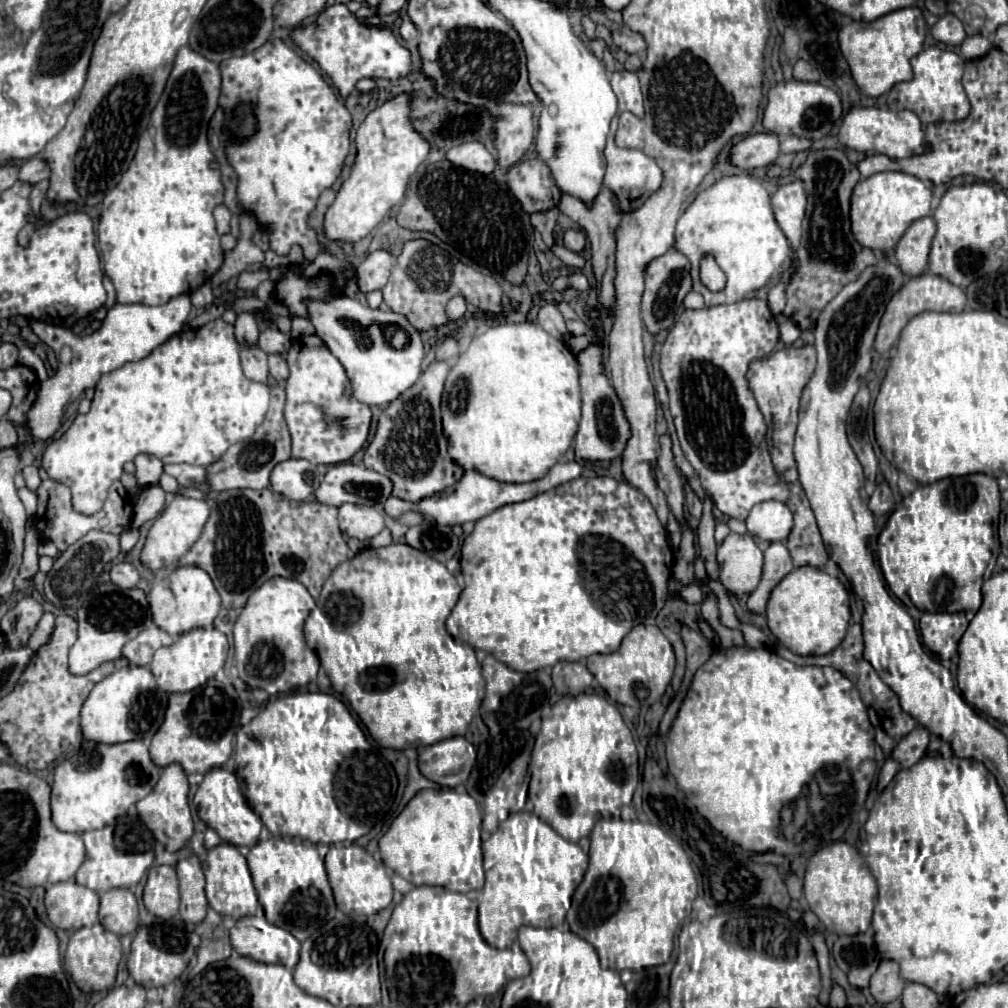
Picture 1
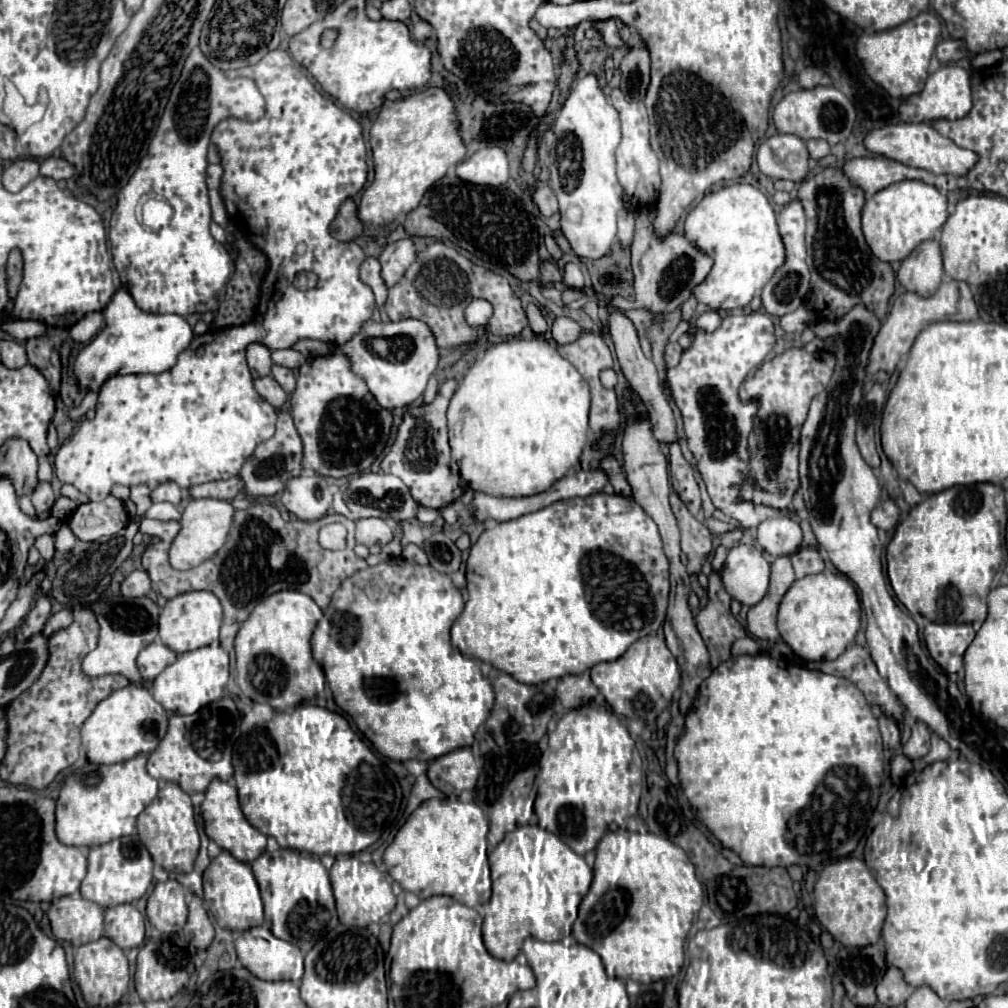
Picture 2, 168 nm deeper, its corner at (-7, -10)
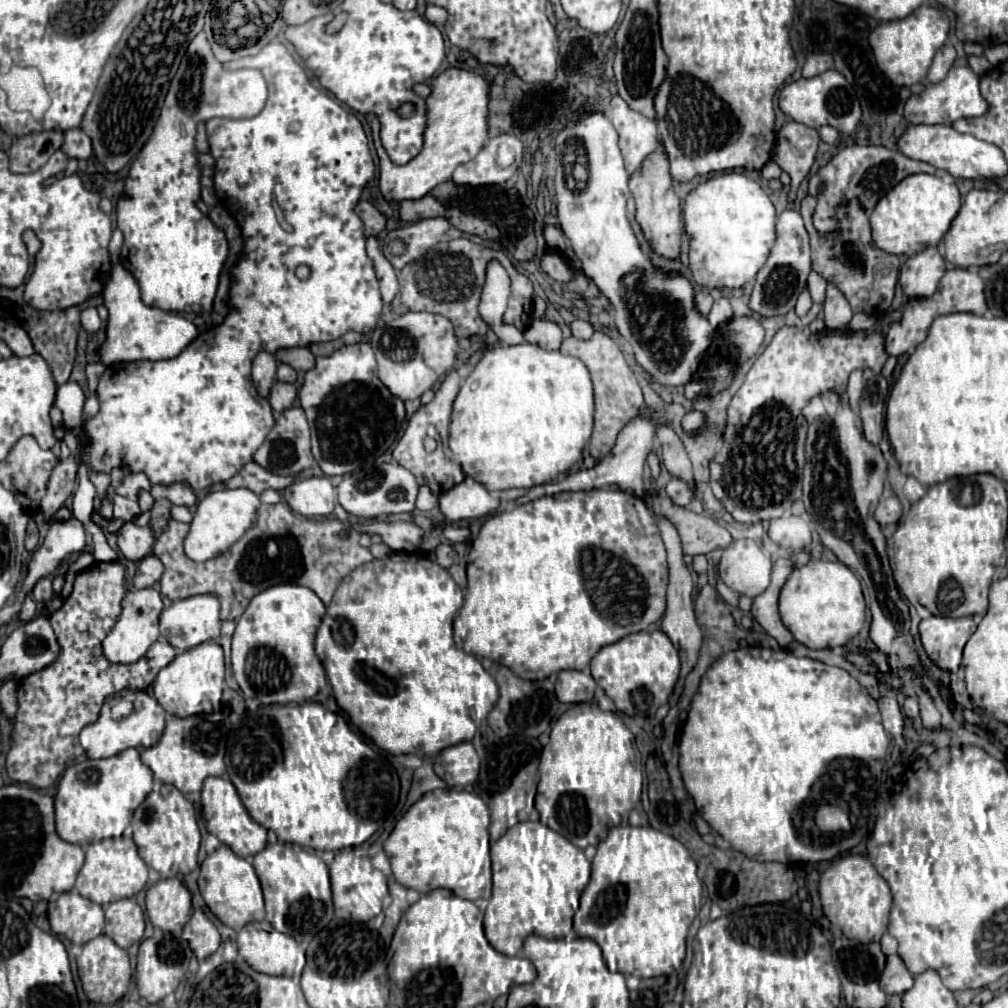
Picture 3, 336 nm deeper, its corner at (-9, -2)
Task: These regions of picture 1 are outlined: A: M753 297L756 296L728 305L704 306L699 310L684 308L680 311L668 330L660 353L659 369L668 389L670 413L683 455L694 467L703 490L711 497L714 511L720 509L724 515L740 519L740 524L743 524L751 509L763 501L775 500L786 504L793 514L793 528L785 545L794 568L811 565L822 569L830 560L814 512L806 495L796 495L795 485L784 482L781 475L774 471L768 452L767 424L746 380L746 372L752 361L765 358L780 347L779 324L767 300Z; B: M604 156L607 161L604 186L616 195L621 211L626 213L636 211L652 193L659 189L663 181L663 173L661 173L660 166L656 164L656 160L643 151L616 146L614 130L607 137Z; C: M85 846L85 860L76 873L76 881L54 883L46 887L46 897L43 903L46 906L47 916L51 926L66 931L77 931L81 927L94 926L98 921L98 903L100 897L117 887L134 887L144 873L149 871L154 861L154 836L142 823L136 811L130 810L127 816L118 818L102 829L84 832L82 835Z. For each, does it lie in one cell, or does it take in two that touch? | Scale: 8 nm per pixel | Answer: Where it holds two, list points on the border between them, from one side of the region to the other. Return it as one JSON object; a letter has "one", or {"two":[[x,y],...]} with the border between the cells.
{"A":"one","B":"one","C":{"two":[[78,883],[91,888],[99,897]]}}

